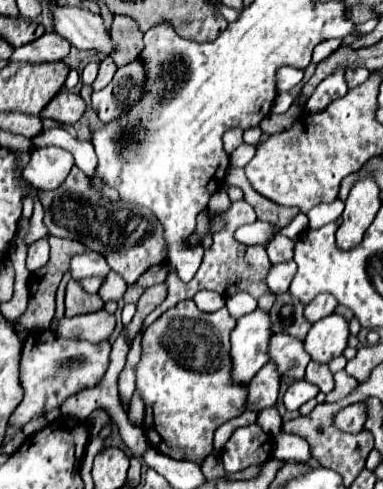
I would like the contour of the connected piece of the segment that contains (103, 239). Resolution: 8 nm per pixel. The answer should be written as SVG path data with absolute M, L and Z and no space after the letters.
M77 167L71 169L67 179L53 191L37 191L37 197L45 209L45 225L49 235L67 237L83 243L89 251L101 253L109 267L117 271L129 285L139 279L151 265L167 261L167 243L163 237L163 225L147 207L137 207L131 201L109 201L97 193L85 173Z

